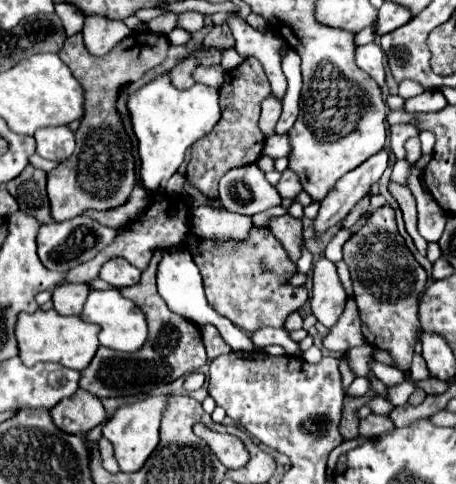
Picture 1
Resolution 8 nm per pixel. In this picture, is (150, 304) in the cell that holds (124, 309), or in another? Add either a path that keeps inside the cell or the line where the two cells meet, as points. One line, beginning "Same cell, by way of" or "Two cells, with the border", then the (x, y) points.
Two cells, with the border (143, 346), (148, 336), (145, 315), (134, 302), (131, 302), (131, 300), (121, 294), (120, 289)

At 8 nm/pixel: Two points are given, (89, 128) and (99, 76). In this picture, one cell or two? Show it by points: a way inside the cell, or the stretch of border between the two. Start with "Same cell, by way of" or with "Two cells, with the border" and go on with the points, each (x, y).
Same cell, by way of (93, 102)

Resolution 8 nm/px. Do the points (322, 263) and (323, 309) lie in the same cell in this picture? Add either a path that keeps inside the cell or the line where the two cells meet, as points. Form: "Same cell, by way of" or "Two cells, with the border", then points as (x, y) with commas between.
Same cell, by way of (328, 304)

